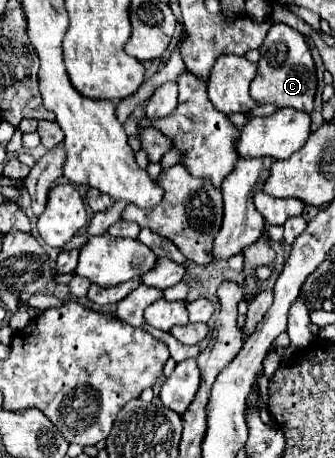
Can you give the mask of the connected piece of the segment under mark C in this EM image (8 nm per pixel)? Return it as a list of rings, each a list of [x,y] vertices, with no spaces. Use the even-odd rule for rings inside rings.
[[[274,23],[260,45],[258,71],[250,85],[250,93],[258,103],[276,103],[278,107],[292,107],[310,113],[316,93],[316,69],[312,53],[304,41],[304,35],[286,23]]]

